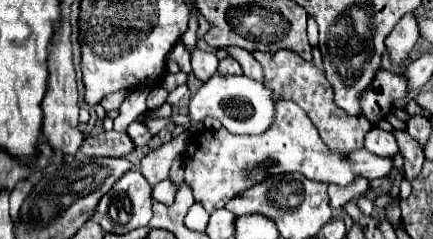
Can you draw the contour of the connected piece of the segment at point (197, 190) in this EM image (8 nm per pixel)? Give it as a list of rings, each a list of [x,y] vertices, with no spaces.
[[[278,101],[276,115],[270,129],[262,135],[234,135],[224,127],[210,131],[198,131],[190,137],[184,153],[186,183],[194,191],[194,199],[204,205],[208,213],[226,205],[230,197],[236,197],[244,189],[262,181],[270,173],[302,173],[312,181],[326,185],[350,185],[354,177],[366,177],[368,181],[384,177],[392,171],[392,157],[378,157],[366,149],[354,153],[334,153],[324,145],[318,129],[292,101]]]

